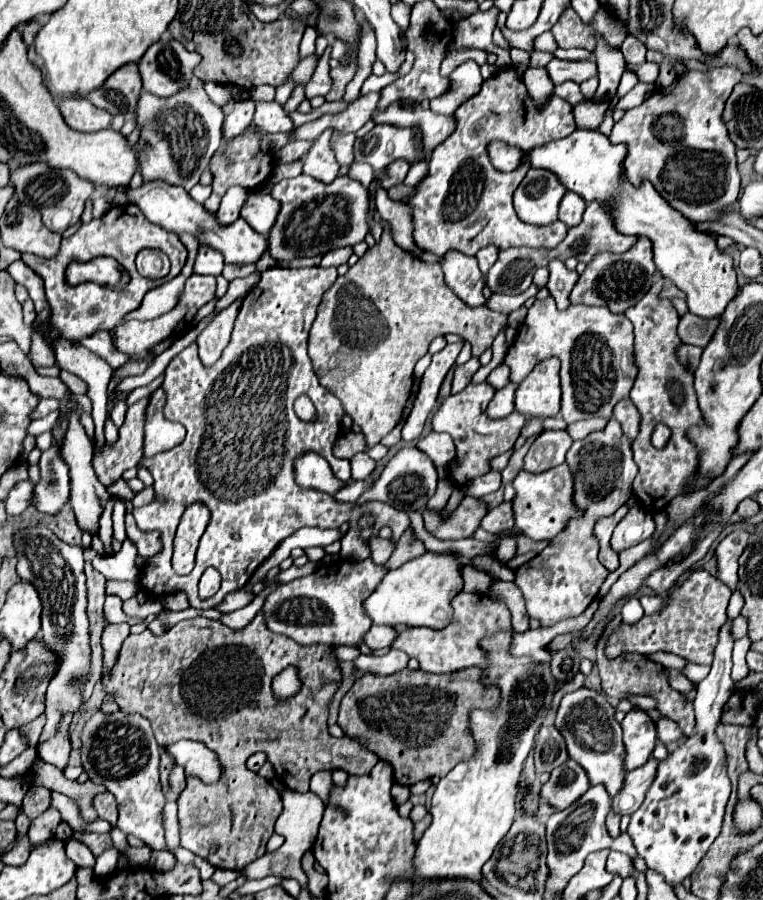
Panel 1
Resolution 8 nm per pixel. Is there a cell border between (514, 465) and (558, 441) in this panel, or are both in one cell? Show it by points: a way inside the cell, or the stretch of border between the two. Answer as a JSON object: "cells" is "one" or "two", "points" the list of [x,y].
{"cells":"two","points":[[523,469],[522,466],[524,466],[524,458],[526,457],[528,450],[530,450],[532,442],[534,442],[534,440],[536,440],[538,436]]}

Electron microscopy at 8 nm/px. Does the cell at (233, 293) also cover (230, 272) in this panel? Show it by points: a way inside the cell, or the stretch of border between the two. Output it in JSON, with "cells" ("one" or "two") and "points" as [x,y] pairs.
{"cells":"two","points":[[229,283],[231,283],[236,278],[244,278],[251,274],[254,274],[255,272],[258,272]]}

